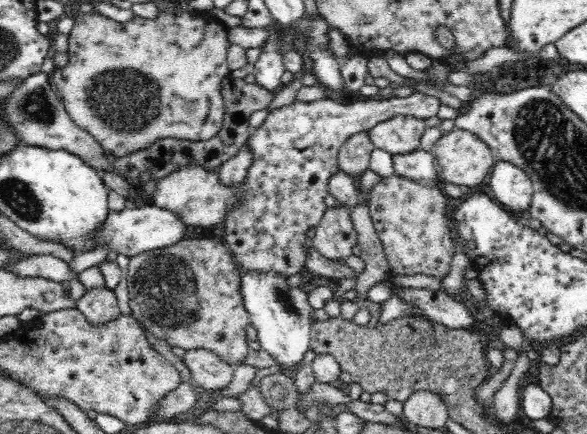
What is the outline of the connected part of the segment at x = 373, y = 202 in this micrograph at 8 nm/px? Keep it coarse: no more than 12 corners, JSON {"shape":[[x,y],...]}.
{"shape":[[440,185],[367,195],[390,275],[442,280],[461,246]]}

